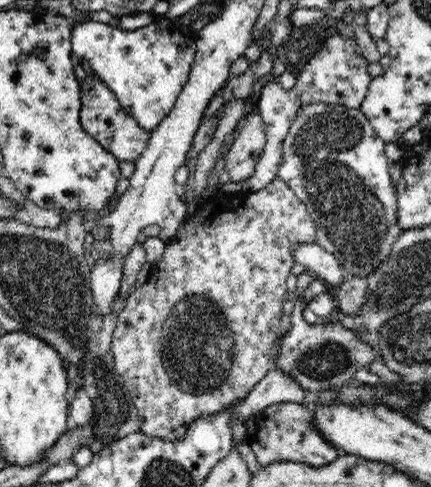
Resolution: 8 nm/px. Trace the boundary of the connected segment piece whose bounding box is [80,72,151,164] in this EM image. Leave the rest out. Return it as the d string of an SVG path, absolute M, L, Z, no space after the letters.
M92 72L86 75L80 83L81 86L81 125L106 150L110 151L119 161L136 162L138 156L147 147L147 139L150 138L151 131L143 129L119 103L115 94L106 85L102 84L98 76Z

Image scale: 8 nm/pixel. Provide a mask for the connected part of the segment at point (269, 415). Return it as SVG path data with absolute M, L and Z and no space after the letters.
M276 403L267 406L260 414L252 416L251 419L258 424L254 436L250 440L257 462L262 467L281 462L324 466L340 456L340 450L326 442L318 432L313 424L313 411L307 404Z

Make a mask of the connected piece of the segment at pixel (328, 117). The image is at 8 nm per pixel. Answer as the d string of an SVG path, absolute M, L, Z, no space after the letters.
M306 103L295 112L283 139L275 178L284 181L306 205L316 227L315 242L340 262L348 276L368 277L387 258L403 232L395 224L397 187L390 181L384 146L362 111L341 103Z

